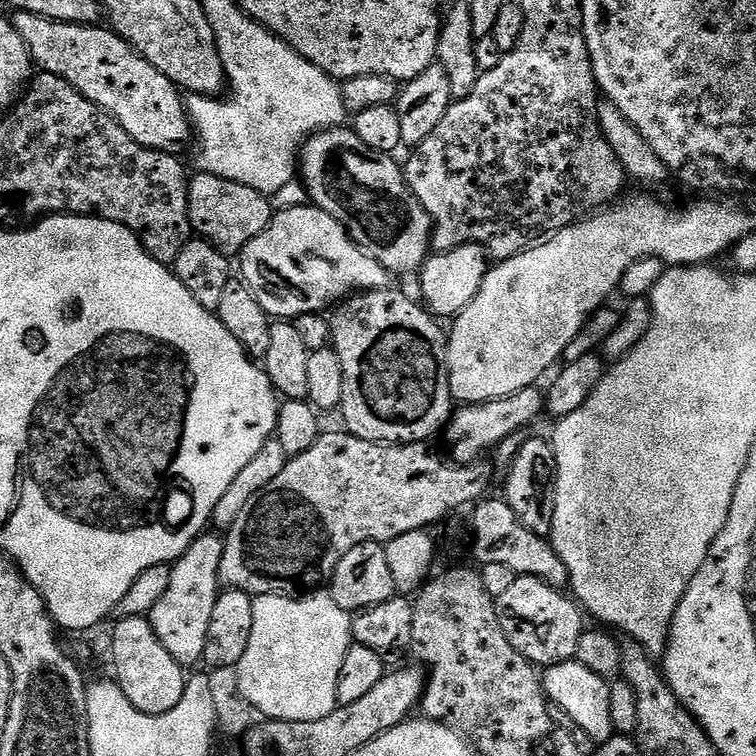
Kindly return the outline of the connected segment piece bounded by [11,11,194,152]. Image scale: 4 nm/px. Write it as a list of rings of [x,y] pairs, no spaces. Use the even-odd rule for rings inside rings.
[[[17,11],[15,15],[11,17],[12,24],[26,42],[35,67],[70,82],[70,86],[79,90],[87,100],[94,102],[103,112],[115,118],[122,130],[126,130],[126,134],[134,138],[134,142],[159,152],[172,152],[180,150],[176,148],[182,147],[188,139],[193,139],[192,121],[188,119],[186,100],[181,89],[172,84],[166,74],[154,70],[154,66],[150,66],[150,62],[137,54],[136,49],[117,36],[111,27],[63,24],[57,20],[48,20],[45,16],[35,16],[22,11]]]

